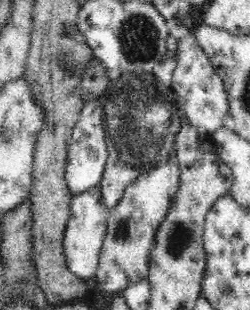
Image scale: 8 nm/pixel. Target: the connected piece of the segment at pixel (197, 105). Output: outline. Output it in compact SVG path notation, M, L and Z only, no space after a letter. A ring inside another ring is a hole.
M186 31L177 39L176 67L172 76L172 90L180 98L180 106L188 121L204 133L213 134L230 108L223 79L214 71L205 51L198 46L193 32Z

